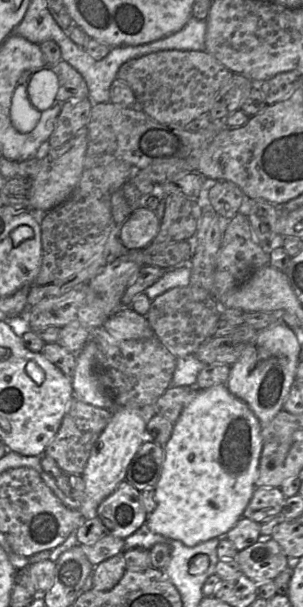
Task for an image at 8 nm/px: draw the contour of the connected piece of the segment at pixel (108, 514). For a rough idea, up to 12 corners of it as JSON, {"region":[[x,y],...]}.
{"region":[[127,481],[97,507],[107,534],[126,539],[148,519]]}

